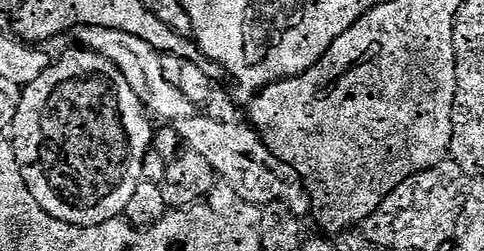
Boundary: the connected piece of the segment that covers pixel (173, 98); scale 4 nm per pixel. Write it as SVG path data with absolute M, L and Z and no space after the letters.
M78 27L74 32L81 48L95 51L98 55L105 55L123 75L128 76L128 83L133 91L140 96L140 102L157 120L175 121L190 119L197 114L198 107L193 104L182 89L160 68L161 56L142 37L134 37L130 33L121 31L107 31L105 27Z

